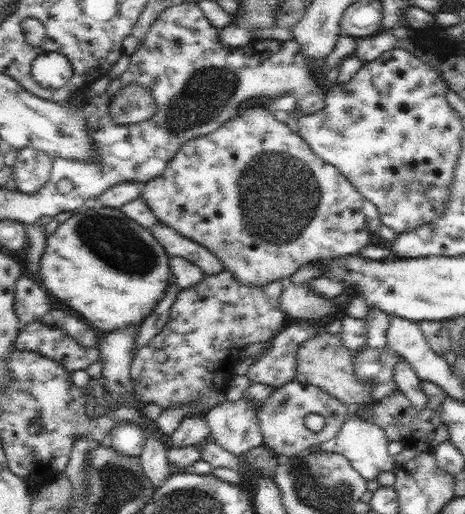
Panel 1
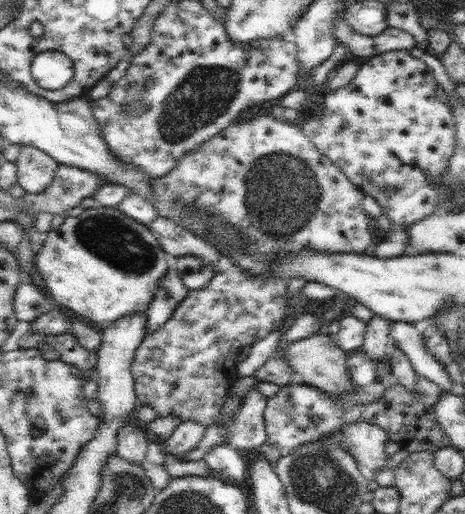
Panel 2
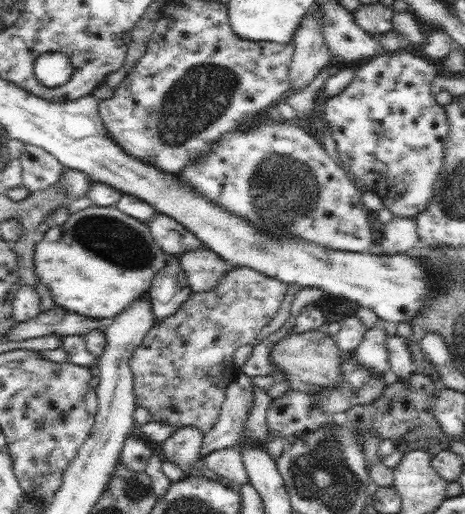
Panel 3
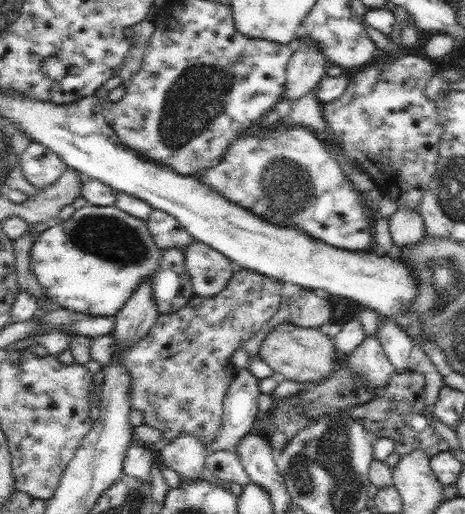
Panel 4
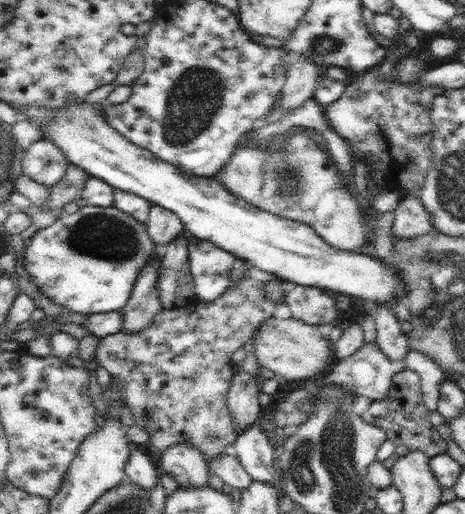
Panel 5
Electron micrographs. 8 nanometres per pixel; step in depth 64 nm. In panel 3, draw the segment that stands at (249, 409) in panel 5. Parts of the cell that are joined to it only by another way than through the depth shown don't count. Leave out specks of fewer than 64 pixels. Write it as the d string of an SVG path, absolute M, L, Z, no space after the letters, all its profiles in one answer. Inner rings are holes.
M237 372L235 380L225 388L225 400L221 404L219 420L213 424L213 430L203 436L199 450L201 458L215 450L241 444L241 432L253 402L253 384L249 380L249 376Z

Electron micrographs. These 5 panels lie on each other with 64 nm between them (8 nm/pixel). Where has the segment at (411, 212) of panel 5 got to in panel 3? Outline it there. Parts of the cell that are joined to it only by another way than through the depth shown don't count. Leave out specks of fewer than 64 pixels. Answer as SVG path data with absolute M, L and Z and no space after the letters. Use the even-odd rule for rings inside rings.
M391 218L385 226L383 226L383 238L381 238L381 254L387 256L395 256L395 254L403 254L405 250L413 248L415 242L419 242L417 238L417 228L415 228L415 218L407 220L407 218Z

